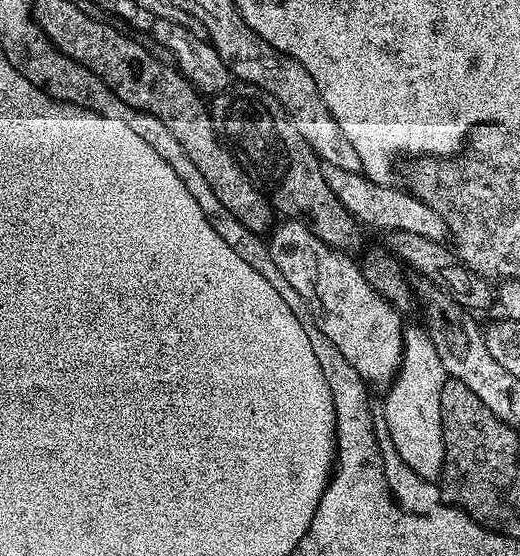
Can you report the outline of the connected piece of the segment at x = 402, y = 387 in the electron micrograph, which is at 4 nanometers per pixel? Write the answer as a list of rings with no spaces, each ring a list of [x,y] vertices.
[[[424,328],[405,329],[401,365],[397,376],[388,386],[385,397],[385,428],[388,443],[392,445],[401,462],[411,467],[415,475],[428,481],[437,481],[445,462],[445,444],[441,430],[441,408],[439,395],[447,374],[443,363],[439,363],[439,351]]]

